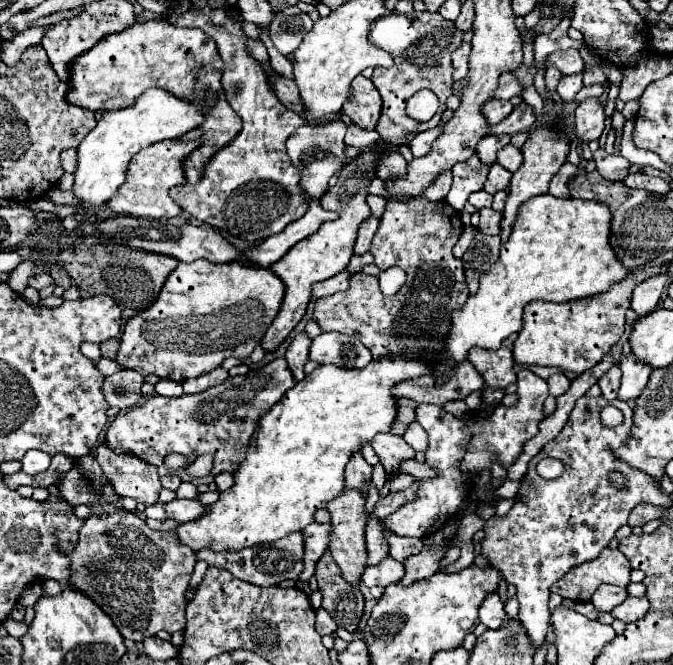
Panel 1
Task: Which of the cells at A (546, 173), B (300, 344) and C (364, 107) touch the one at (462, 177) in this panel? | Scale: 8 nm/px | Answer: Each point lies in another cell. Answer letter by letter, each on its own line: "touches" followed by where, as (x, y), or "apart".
A: apart
B: apart
C: apart

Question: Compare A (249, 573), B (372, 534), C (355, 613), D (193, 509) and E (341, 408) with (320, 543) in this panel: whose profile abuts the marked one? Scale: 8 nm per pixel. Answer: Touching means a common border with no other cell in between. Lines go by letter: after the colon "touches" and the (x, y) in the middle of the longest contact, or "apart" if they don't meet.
A: touches (302, 555)
B: apart
C: touches (317, 562)
D: apart
E: touches (306, 526)

